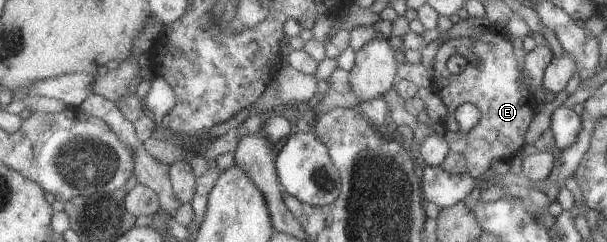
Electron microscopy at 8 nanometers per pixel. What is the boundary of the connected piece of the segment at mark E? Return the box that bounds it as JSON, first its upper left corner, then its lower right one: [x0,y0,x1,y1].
[428,28,537,179]

